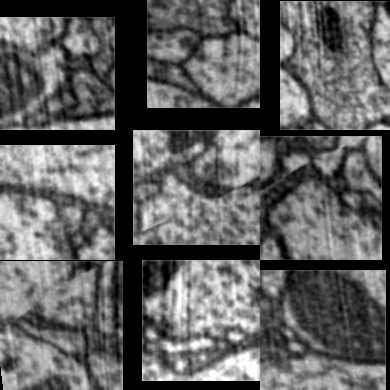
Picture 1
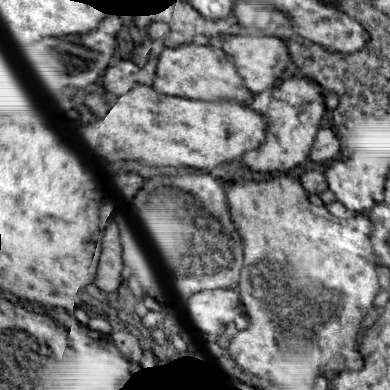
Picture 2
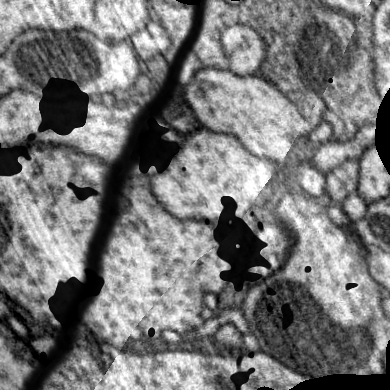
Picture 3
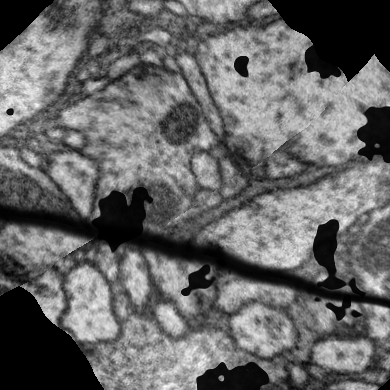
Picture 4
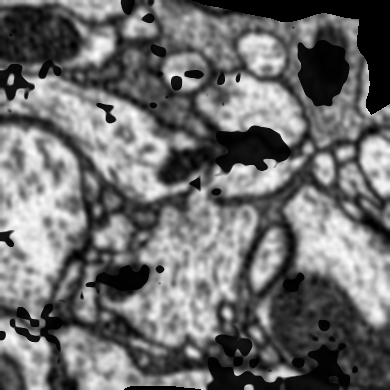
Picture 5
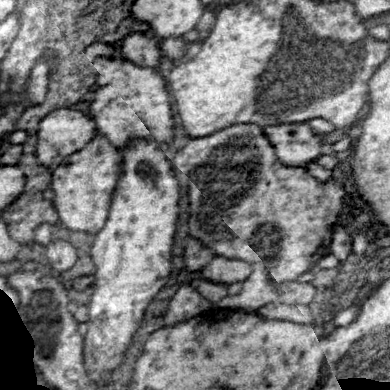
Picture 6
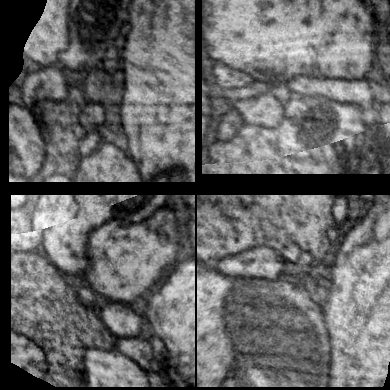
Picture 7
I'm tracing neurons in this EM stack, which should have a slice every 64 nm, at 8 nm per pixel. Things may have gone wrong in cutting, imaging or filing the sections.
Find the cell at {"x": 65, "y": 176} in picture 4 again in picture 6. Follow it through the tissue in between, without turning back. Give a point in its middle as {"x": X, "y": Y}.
{"x": 295, "y": 143}

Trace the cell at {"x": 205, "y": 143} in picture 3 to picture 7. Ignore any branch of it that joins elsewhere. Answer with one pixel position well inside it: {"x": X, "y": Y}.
{"x": 124, "y": 262}

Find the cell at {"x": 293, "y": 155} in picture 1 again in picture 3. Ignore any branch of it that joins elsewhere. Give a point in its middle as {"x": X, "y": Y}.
{"x": 307, "y": 176}

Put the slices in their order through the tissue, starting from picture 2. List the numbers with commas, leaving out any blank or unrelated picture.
2, 6, 4, 7, 1, 5, 3

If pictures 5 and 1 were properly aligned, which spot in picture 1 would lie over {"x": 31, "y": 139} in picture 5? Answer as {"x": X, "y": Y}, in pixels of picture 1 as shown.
{"x": 2, "y": 206}

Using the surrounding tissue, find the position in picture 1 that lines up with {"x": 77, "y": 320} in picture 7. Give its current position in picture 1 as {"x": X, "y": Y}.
{"x": 345, "y": 112}

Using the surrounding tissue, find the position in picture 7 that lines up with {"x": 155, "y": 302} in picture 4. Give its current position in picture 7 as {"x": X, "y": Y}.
{"x": 87, "y": 303}

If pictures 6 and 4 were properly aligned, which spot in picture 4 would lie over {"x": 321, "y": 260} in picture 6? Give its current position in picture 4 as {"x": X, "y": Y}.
{"x": 152, "y": 66}

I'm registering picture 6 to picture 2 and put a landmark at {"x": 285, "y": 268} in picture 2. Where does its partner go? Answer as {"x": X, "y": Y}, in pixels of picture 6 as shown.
{"x": 260, "y": 83}

